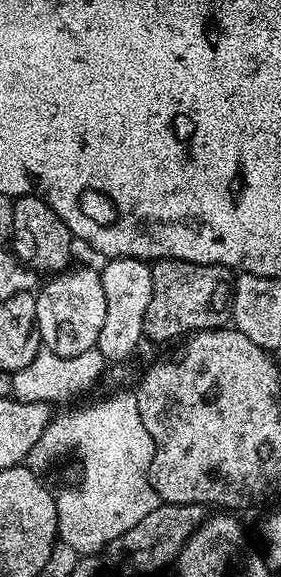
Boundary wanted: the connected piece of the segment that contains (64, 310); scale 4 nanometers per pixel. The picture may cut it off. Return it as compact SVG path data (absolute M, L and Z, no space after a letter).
M96 267L72 268L50 275L46 279L49 281L46 284L44 281L36 293L37 333L41 335L42 345L55 354L63 356L82 354L84 351L96 348L99 330L103 330L103 318L107 318L107 294L103 294L100 271Z

